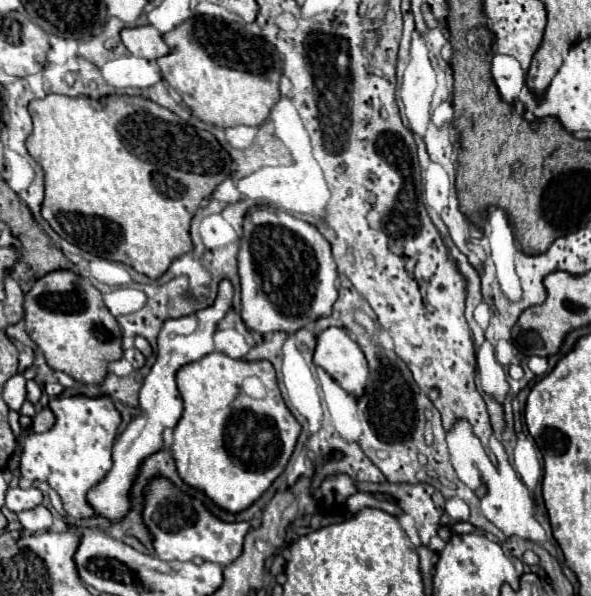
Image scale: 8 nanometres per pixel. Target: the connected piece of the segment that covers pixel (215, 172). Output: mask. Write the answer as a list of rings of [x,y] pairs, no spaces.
[[[48,94],[44,98],[36,98],[28,104],[32,122],[34,122],[34,130],[32,134],[26,138],[26,150],[30,152],[30,156],[42,166],[44,170],[44,202],[42,202],[42,218],[52,226],[52,230],[62,236],[64,240],[68,240],[70,244],[76,244],[78,248],[82,248],[84,252],[90,252],[94,256],[106,258],[106,260],[116,260],[122,262],[126,266],[132,266],[136,272],[146,274],[148,278],[160,278],[170,262],[186,252],[192,250],[192,242],[190,242],[190,220],[194,216],[194,212],[198,210],[200,202],[204,198],[210,198],[212,190],[226,178],[230,178],[232,172],[232,158],[230,154],[218,144],[218,140],[206,132],[206,130],[198,130],[194,126],[190,126],[188,122],[184,122],[180,116],[174,118],[174,112],[158,106],[156,102],[142,98],[142,96],[120,96],[120,94],[108,94],[102,98],[88,98],[88,96],[64,96],[64,94]]]

